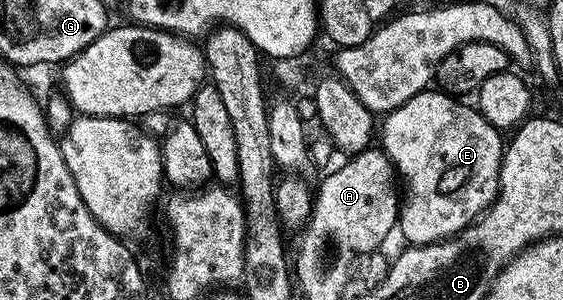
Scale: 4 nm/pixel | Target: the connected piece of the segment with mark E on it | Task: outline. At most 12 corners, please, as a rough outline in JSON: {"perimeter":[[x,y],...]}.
{"perimeter":[[426,88],[384,115],[399,234],[426,246],[497,197],[502,135]]}

